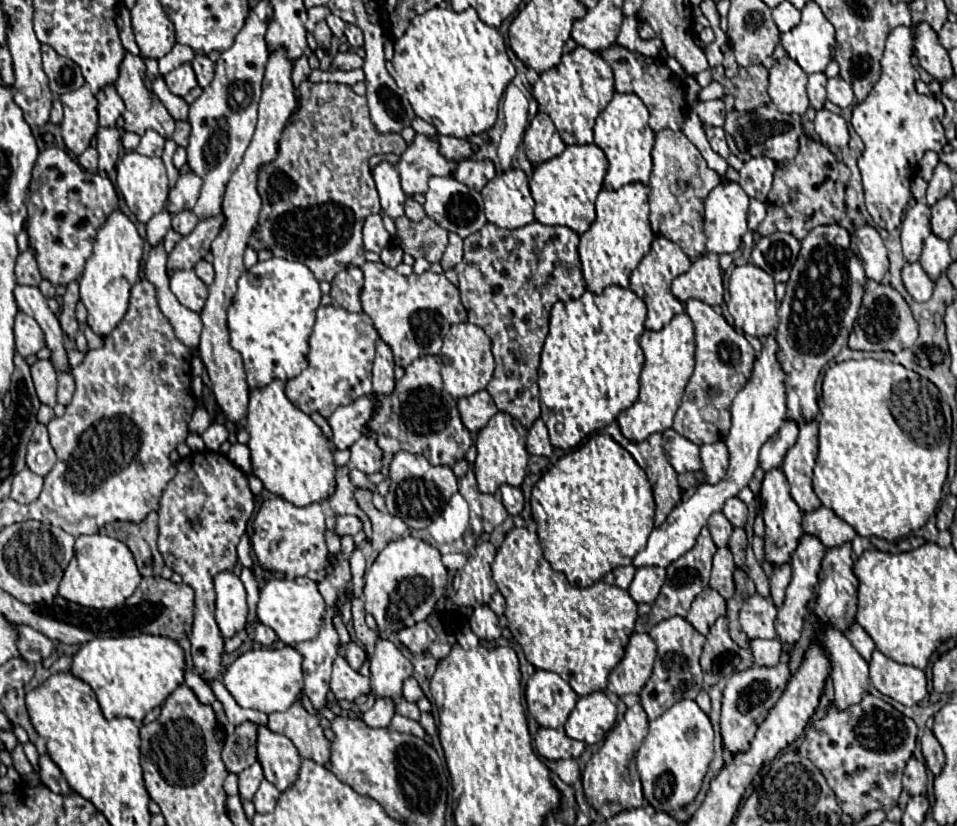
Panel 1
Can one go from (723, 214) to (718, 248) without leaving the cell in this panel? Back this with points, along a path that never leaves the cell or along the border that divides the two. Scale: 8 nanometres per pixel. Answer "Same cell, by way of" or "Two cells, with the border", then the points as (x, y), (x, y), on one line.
Same cell, by way of (718, 245)

